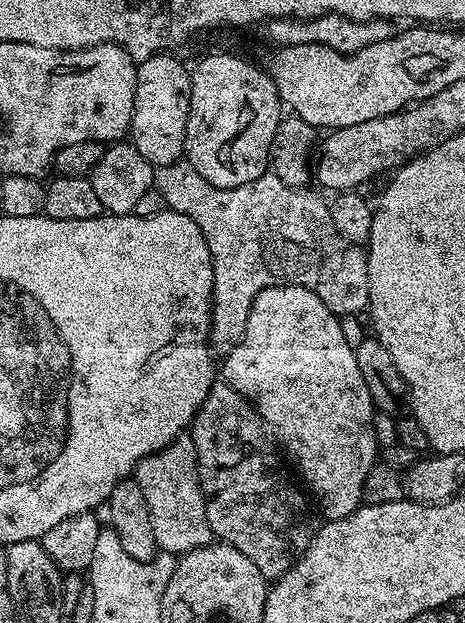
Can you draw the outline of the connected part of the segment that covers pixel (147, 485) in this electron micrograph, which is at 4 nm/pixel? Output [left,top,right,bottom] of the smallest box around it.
[134,433,214,556]

